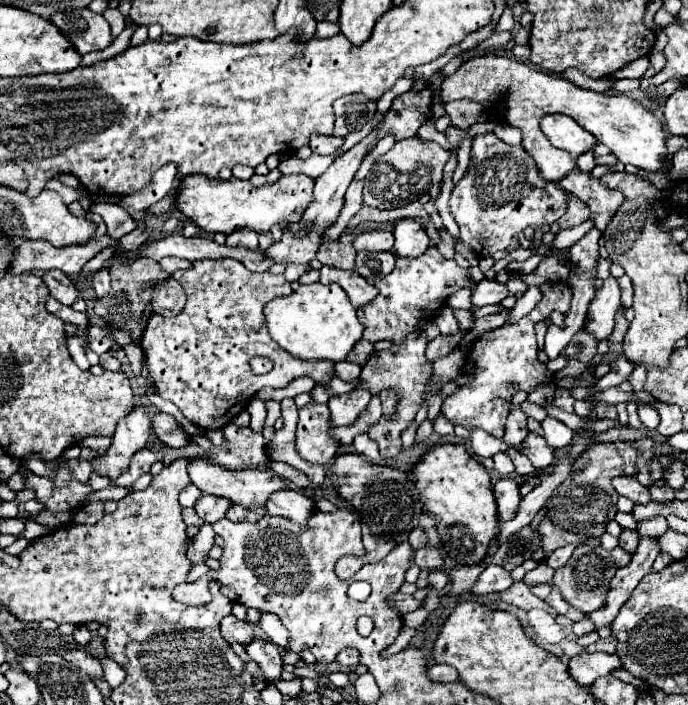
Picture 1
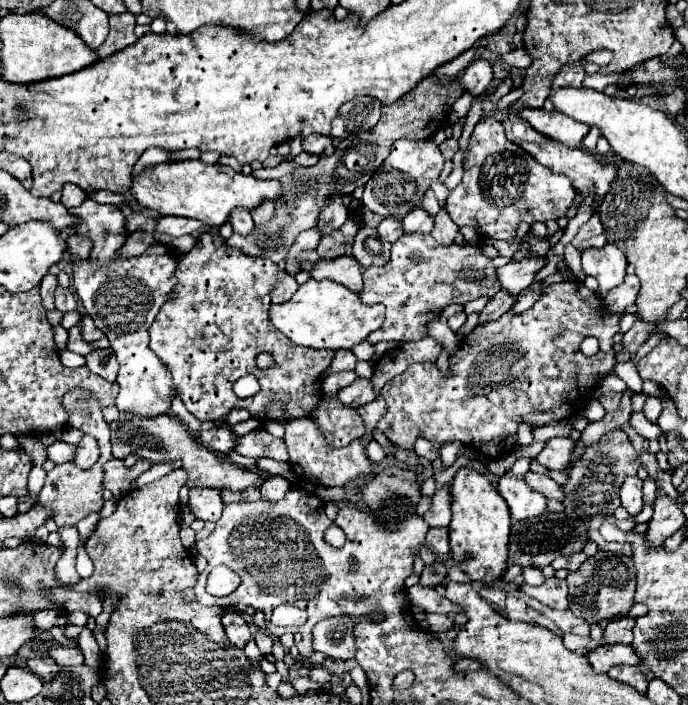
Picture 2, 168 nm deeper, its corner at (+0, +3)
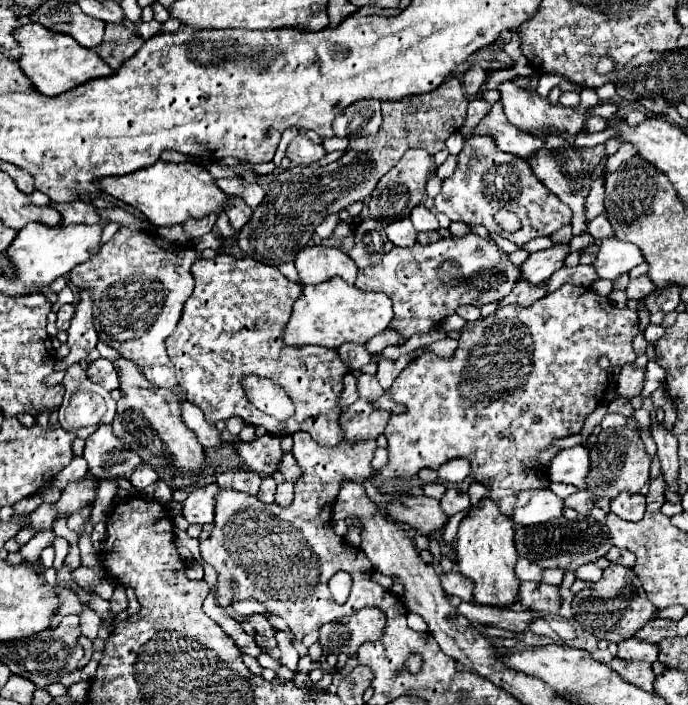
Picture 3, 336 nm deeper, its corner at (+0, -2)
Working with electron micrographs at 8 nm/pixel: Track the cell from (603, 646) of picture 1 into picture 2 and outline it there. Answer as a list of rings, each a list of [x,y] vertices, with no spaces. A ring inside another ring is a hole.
[[[623,617],[623,619],[607,623],[603,631],[603,641],[629,645],[633,641],[633,625],[635,625],[635,617]]]

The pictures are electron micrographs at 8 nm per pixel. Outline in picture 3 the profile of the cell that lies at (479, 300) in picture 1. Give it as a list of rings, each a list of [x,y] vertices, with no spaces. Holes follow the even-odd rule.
[[[553,244],[549,250],[531,254],[521,264],[521,280],[533,286],[545,282],[553,272],[557,272],[563,266],[563,260],[567,254],[569,254],[567,244]]]

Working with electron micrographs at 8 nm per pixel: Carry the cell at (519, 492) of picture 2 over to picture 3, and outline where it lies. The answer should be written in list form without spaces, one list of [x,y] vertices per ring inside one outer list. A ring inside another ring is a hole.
[[[523,490],[515,498],[513,522],[515,524],[541,524],[559,518],[563,510],[563,500],[551,490]]]

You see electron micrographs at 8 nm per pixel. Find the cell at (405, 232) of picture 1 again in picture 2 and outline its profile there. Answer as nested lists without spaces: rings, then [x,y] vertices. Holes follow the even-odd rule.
[[[417,207],[403,217],[405,233],[431,233],[433,223],[435,223],[433,217],[423,207]]]

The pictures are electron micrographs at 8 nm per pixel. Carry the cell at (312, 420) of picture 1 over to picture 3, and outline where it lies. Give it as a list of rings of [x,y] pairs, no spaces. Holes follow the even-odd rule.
[[[359,398],[341,412],[339,426],[345,432],[345,442],[355,444],[371,438],[375,440],[379,434],[383,434],[387,420],[389,420],[389,412],[377,410],[371,402]]]

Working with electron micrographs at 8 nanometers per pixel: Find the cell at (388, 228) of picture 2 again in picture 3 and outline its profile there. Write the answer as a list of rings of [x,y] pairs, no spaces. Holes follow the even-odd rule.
[[[409,218],[405,220],[397,220],[397,222],[391,222],[387,228],[387,238],[395,244],[395,246],[413,246],[415,240],[417,240],[417,232],[413,230],[413,224]]]

